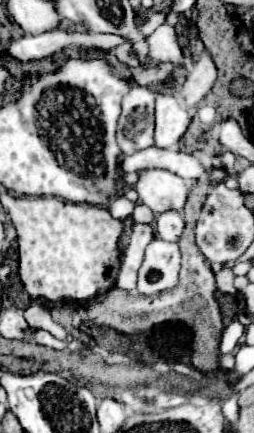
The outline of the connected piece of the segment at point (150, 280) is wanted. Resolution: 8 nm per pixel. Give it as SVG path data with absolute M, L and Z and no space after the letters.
M156 238L146 248L146 258L144 266L140 268L138 288L144 296L172 290L178 284L178 272L180 272L178 244Z

